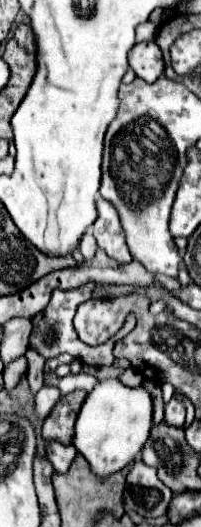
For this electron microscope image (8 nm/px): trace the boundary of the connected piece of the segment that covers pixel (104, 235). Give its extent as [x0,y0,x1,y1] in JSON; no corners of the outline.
[93,195,131,263]

